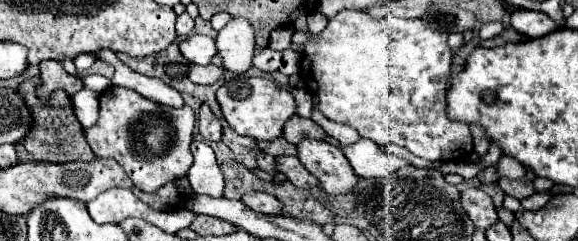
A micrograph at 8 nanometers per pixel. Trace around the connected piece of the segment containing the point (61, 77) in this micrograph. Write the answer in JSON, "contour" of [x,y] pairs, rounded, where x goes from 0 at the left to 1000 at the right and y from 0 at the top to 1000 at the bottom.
{"contour":[[[71,253],[67,295],[71,344],[64,361],[64,402],[71,411],[71,427],[78,427],[95,369],[109,369],[112,386],[119,386],[119,402],[144,369],[144,336],[130,311],[119,311],[99,253]]]}

